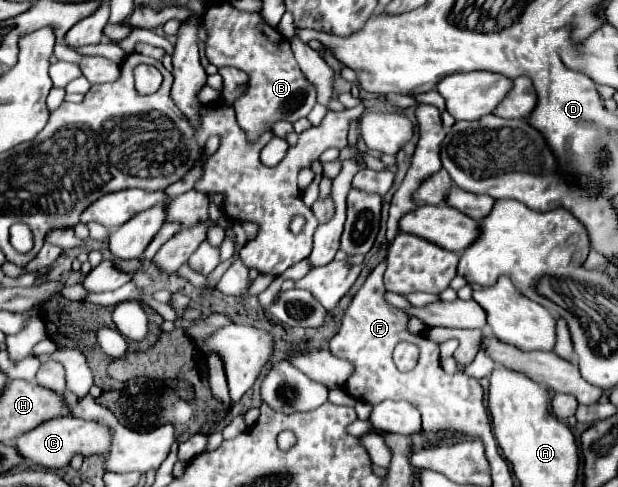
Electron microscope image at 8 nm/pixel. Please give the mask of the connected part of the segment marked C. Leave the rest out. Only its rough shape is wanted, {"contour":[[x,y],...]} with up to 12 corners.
{"contour":[[72,415],[16,439],[48,469],[74,455],[108,455],[112,429]]}

